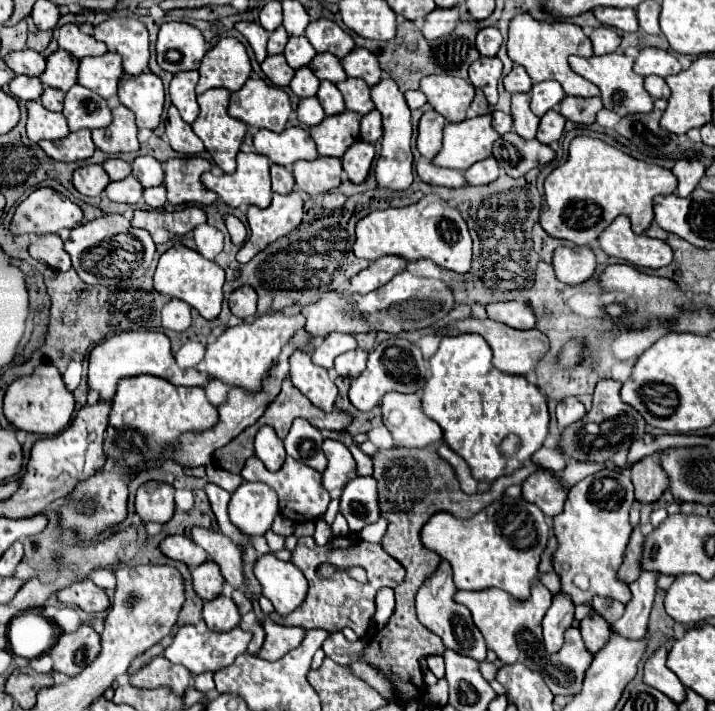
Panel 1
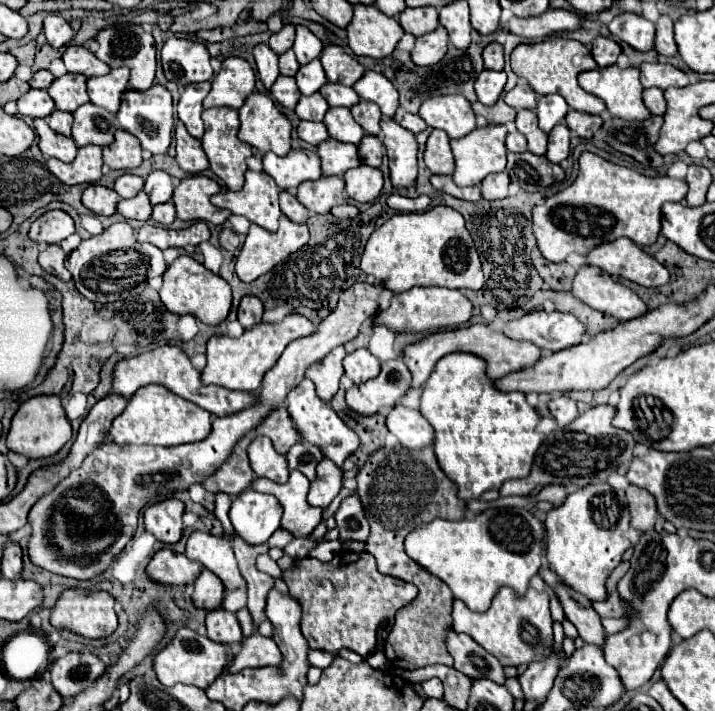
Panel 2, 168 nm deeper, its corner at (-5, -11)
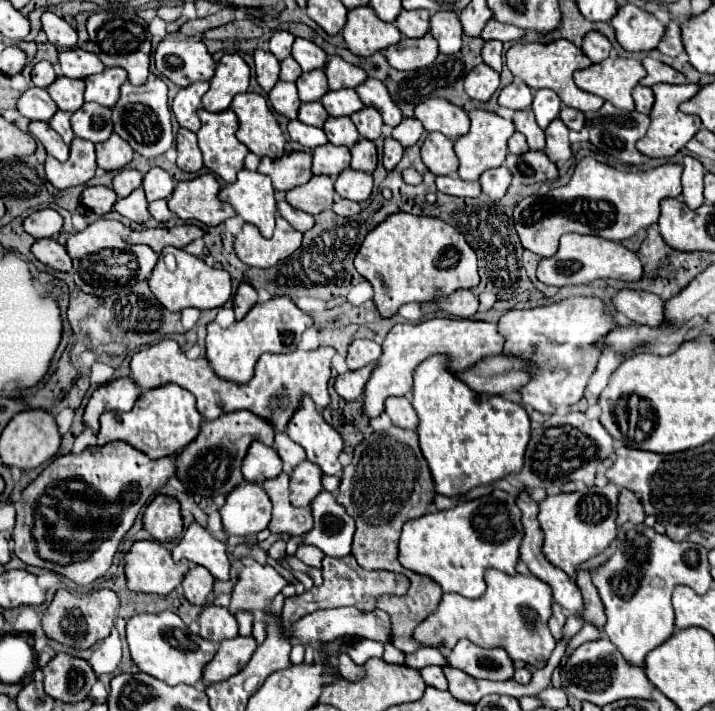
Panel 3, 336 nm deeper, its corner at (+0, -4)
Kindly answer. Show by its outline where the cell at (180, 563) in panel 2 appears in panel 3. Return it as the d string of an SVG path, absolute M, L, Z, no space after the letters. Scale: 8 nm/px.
M136 541L126 553L128 587L138 593L168 595L188 573L188 561L174 561L170 549L158 541Z

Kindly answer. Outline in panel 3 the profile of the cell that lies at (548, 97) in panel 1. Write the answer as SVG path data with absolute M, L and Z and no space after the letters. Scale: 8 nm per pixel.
M538 89L534 93L532 111L536 115L536 121L538 121L540 129L546 129L548 123L558 117L560 109L562 109L562 101L552 89Z

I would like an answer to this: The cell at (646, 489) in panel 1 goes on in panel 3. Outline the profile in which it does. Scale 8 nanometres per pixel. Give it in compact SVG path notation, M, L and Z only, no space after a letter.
M622 489L620 499L618 499L618 525L624 525L626 521L632 523L644 523L646 513L642 509L642 501L636 497L636 493Z

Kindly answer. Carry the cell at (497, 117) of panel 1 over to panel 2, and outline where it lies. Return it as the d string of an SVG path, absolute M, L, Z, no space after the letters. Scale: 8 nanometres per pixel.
M517 130L509 132L509 136L507 136L507 150L509 152L525 152L527 150L525 136L521 132L517 132Z

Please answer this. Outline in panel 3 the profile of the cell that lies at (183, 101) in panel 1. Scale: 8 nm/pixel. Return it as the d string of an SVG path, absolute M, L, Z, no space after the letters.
M196 81L196 83L190 83L188 87L182 87L176 93L176 97L172 101L172 111L174 111L180 127L186 127L194 133L200 129L200 119L198 119L196 111L200 107L202 93L208 91L208 87L210 87L208 81Z

